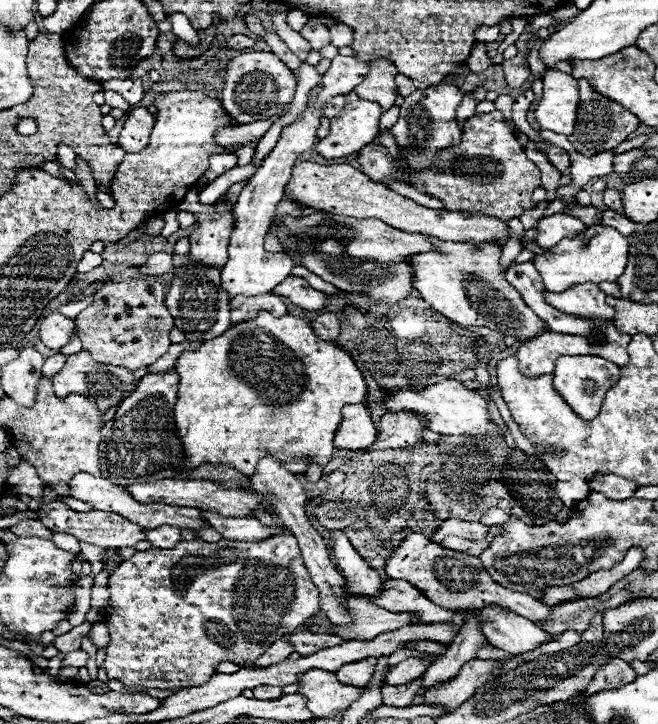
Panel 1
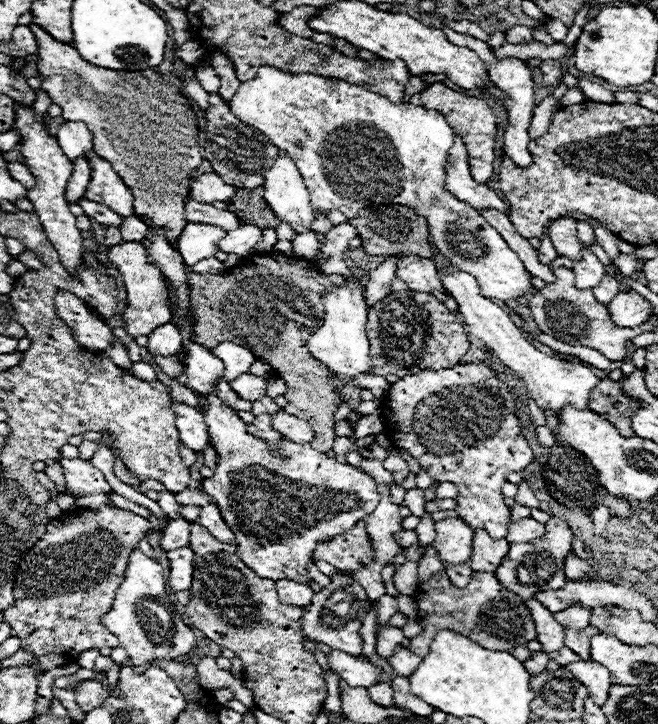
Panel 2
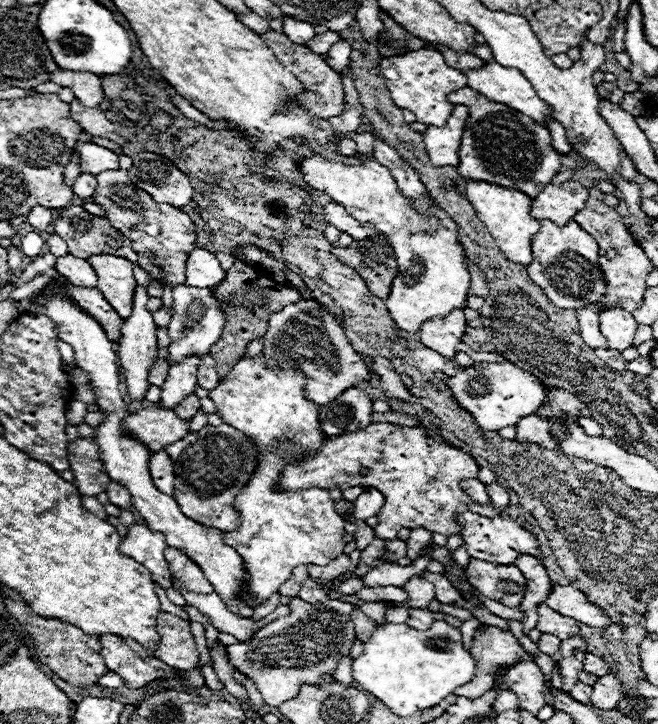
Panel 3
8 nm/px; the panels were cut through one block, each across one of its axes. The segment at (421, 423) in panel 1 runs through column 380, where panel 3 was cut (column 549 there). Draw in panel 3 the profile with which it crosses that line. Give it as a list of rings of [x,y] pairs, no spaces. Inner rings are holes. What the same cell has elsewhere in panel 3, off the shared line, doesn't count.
[[[526,416],[518,422],[518,434],[516,440],[520,442],[534,442],[538,446],[544,446],[548,450],[556,450],[556,438],[552,436],[552,422],[542,416]]]

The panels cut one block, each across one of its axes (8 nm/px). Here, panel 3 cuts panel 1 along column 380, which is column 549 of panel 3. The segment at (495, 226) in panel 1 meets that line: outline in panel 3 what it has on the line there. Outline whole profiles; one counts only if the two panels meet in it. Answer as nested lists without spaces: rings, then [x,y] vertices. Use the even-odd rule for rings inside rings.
[[[578,182],[548,184],[532,200],[532,216],[536,220],[550,220],[558,226],[568,224],[588,200],[588,190]]]

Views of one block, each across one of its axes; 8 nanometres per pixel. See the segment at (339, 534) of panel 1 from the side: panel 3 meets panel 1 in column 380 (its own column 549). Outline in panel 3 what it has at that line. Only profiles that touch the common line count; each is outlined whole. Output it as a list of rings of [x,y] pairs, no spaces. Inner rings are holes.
[[[520,554],[516,560],[516,568],[526,576],[526,594],[522,598],[520,610],[524,612],[524,618],[522,618],[524,634],[528,634],[532,628],[536,628],[536,622],[538,622],[536,608],[550,594],[552,582],[548,578],[548,570],[534,556]]]

